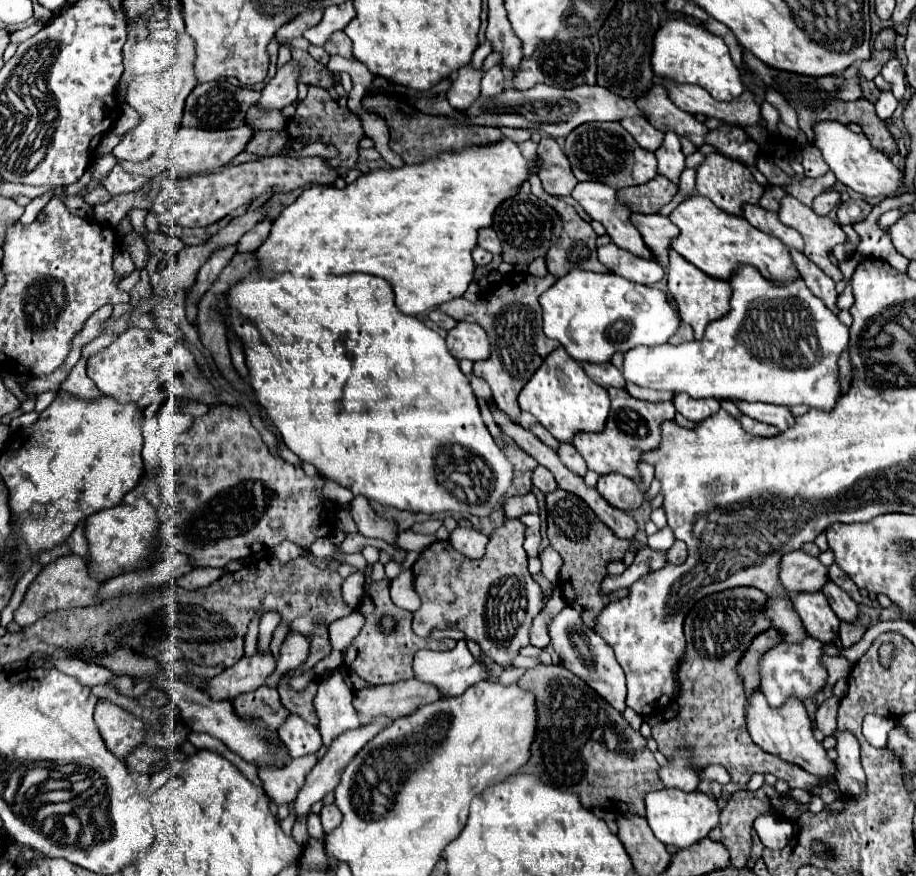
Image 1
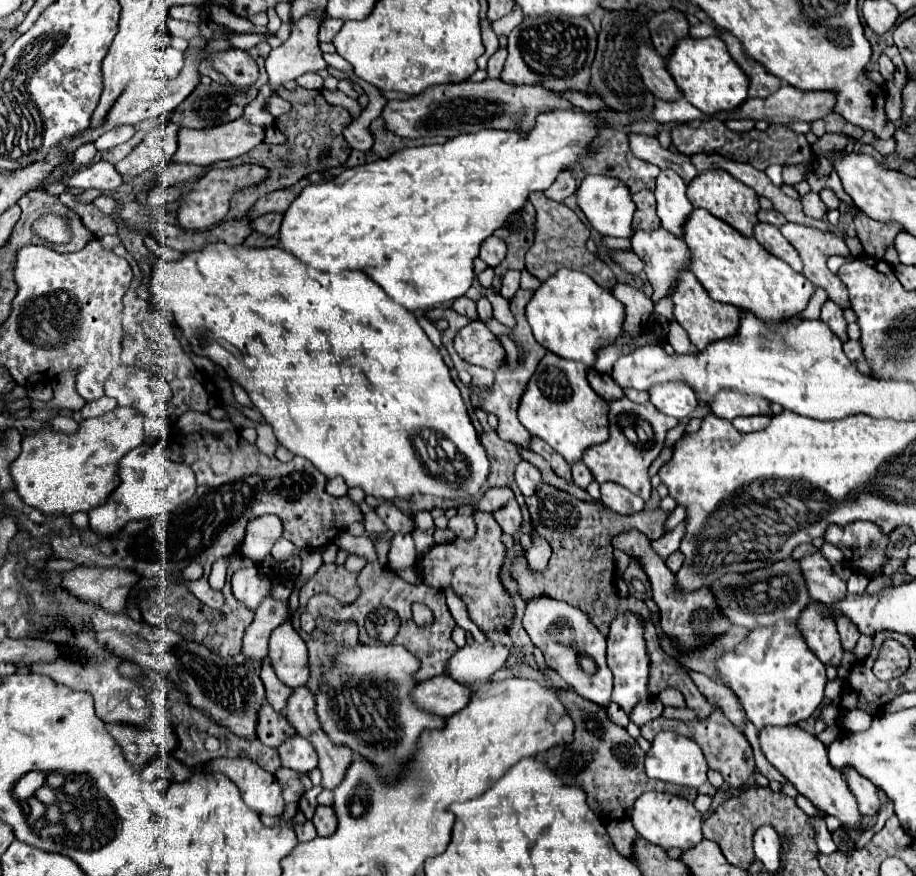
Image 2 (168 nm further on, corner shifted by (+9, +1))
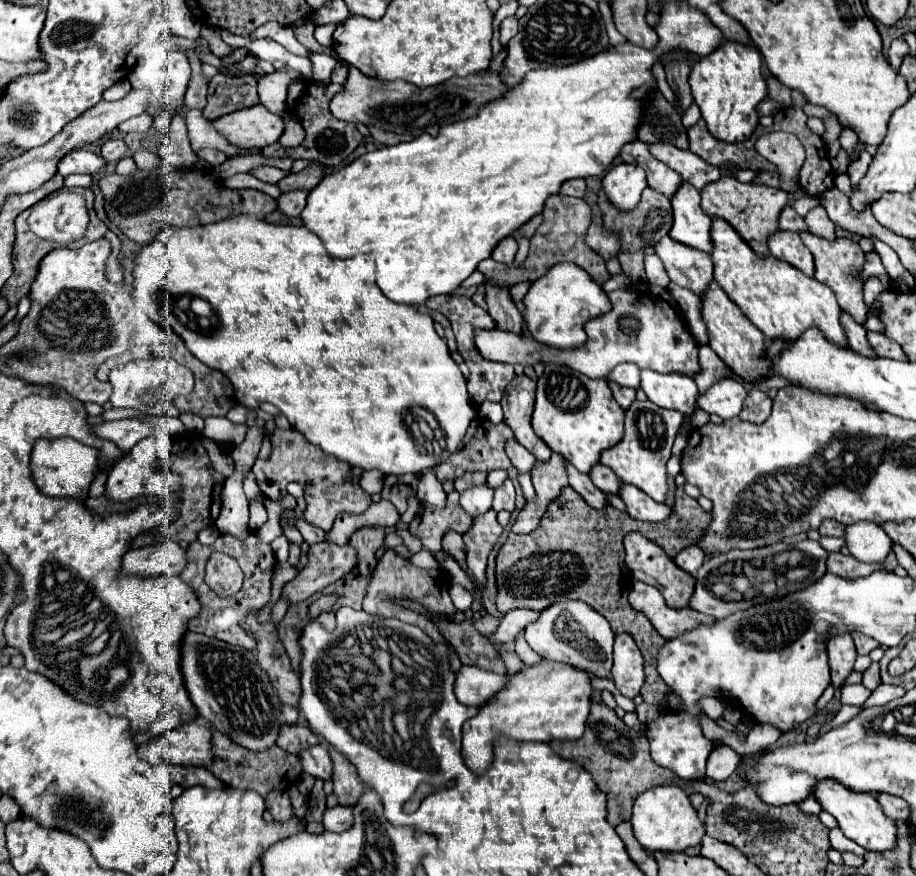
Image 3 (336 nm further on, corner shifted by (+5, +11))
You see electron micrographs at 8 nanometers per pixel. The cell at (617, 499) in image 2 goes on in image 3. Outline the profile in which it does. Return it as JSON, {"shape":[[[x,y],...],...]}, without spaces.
{"shape":[[[622,484],[620,498],[626,502],[628,514],[634,520],[642,520],[642,522],[662,522],[662,520],[666,520],[672,514],[672,508],[670,506],[654,502],[650,496],[646,496],[644,492],[640,492],[638,488],[634,488],[630,484]]]}

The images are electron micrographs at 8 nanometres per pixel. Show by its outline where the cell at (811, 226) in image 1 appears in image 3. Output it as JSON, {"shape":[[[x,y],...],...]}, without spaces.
{"shape":[[[802,232],[802,242],[808,246],[808,250],[814,254],[814,262],[816,262],[816,274],[814,278],[828,284],[828,288],[832,288],[832,292],[838,298],[838,304],[844,312],[848,312],[858,324],[864,324],[866,318],[870,316],[870,308],[866,306],[866,302],[862,300],[862,278],[860,278],[860,268],[864,266],[864,252],[858,246],[858,242],[850,240],[850,238],[836,238],[836,240],[824,240],[818,238],[810,232]]]}

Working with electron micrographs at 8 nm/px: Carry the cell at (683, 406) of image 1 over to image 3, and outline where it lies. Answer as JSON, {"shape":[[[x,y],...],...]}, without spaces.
{"shape":[[[642,370],[640,388],[648,396],[648,400],[660,408],[678,410],[684,416],[690,416],[696,410],[698,388],[696,382],[688,376]]]}

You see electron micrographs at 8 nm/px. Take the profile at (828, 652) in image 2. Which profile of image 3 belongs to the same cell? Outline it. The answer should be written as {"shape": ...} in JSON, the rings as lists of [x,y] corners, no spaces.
{"shape":[[[850,634],[832,636],[828,640],[828,658],[830,658],[830,670],[832,670],[832,686],[842,688],[846,678],[854,670],[856,662],[856,648]]]}

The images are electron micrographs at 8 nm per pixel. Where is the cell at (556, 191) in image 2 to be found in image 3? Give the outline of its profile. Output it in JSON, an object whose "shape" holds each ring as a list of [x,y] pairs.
{"shape":[[[582,178],[576,180],[568,180],[562,184],[562,194],[564,196],[576,196],[576,198],[584,198],[586,194],[586,182]]]}

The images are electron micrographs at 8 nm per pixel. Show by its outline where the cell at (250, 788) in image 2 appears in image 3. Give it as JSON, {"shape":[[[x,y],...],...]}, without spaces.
{"shape":[[[270,792],[268,798],[266,798],[266,808],[272,812],[274,820],[276,822],[286,822],[290,820],[294,814],[292,814],[292,802],[290,798],[284,794],[284,792]]]}

